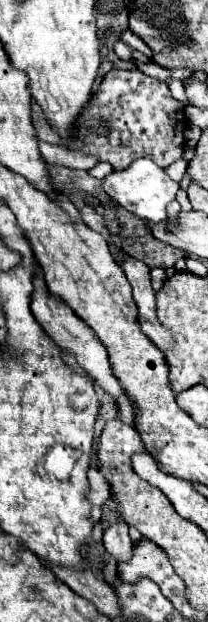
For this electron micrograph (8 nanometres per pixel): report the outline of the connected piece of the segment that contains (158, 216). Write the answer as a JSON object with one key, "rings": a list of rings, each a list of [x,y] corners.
{"rings":[[[138,160],[138,162],[132,162],[126,170],[122,172],[112,172],[104,178],[104,184],[102,184],[102,190],[114,198],[116,204],[120,204],[124,210],[136,214],[138,218],[142,220],[148,220],[148,222],[154,222],[154,224],[160,224],[160,222],[166,222],[168,220],[168,212],[166,212],[166,206],[168,202],[176,200],[176,194],[180,190],[180,184],[174,182],[164,168],[160,168],[156,162],[152,160]]]}

